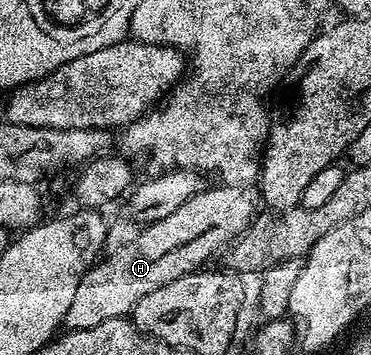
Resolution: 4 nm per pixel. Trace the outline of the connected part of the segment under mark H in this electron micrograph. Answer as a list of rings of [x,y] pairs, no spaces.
[[[217,184],[214,190],[202,188],[191,196],[171,216],[161,222],[148,223],[129,244],[119,248],[111,255],[104,255],[92,268],[86,269],[79,280],[79,288],[75,288],[75,296],[71,300],[71,308],[67,308],[63,326],[66,331],[95,328],[95,324],[103,324],[103,320],[123,318],[132,315],[135,304],[147,292],[155,292],[155,288],[163,288],[163,284],[171,284],[171,280],[179,280],[179,276],[187,276],[206,265],[208,258],[224,251],[242,234],[254,220],[259,210],[259,198],[252,194],[249,186],[226,186]]]

